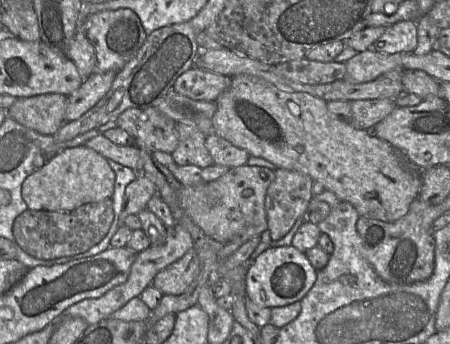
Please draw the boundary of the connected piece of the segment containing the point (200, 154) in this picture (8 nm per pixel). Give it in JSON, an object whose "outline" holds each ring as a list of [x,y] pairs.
{"outline":[[[177,122],[178,146],[171,153],[178,166],[194,165],[206,168],[214,164],[213,158],[205,146],[207,136],[195,125]]]}

